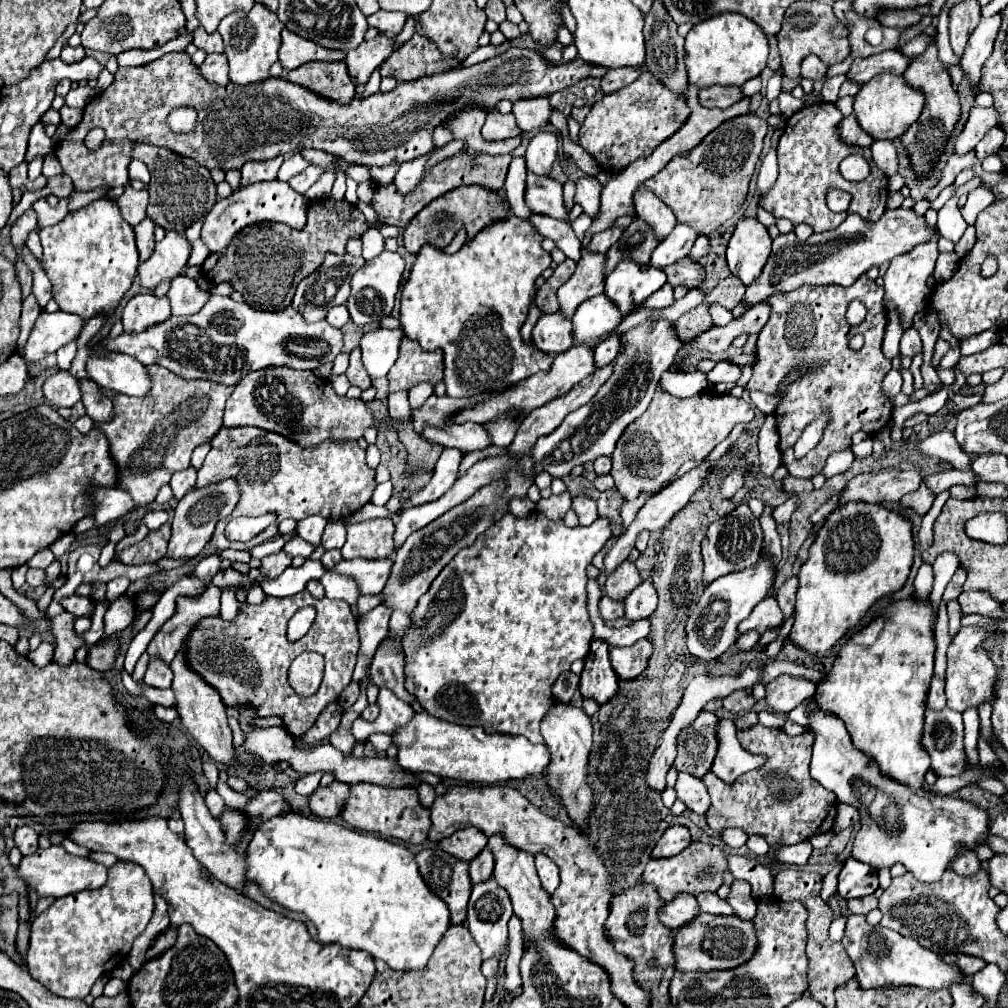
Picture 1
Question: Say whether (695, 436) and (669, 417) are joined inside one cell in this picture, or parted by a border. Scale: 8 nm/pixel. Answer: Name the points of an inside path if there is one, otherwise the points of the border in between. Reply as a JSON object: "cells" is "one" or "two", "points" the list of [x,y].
{"cells":"one","points":[[678,432]]}

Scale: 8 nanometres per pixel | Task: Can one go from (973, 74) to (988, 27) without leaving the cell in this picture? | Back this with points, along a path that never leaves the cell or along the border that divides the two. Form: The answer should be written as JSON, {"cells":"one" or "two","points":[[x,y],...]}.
{"cells":"one","points":[[973,60]]}

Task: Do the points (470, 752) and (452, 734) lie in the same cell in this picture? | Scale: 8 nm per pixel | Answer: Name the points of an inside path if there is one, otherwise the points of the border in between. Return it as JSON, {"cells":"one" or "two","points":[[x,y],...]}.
{"cells":"one","points":[[464,740]]}

